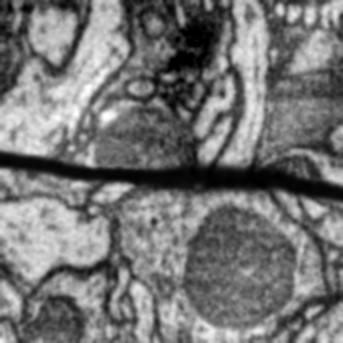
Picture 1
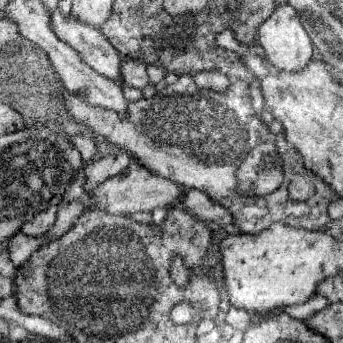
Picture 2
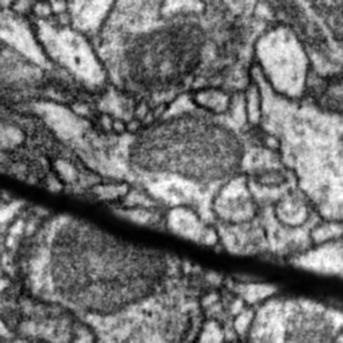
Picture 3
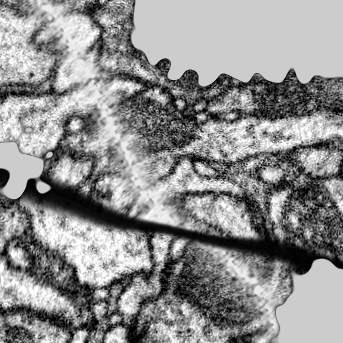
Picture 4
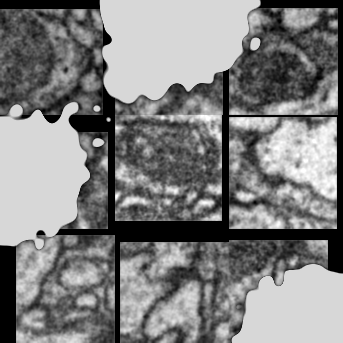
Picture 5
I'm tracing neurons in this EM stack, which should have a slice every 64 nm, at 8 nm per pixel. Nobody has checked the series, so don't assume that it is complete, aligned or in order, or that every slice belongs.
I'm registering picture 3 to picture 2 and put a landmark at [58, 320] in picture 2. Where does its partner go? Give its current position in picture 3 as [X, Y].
[64, 302]

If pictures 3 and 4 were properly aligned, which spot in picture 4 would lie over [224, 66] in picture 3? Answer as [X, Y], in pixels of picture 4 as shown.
[127, 54]

